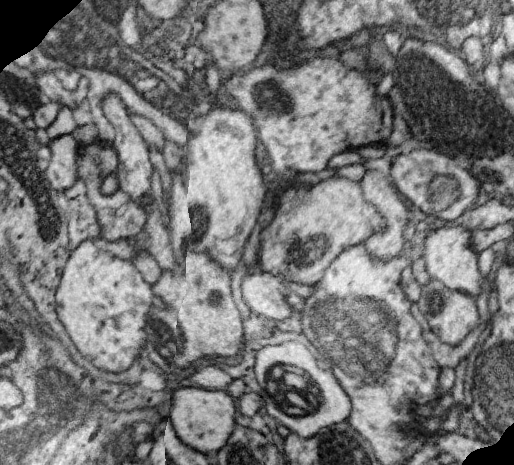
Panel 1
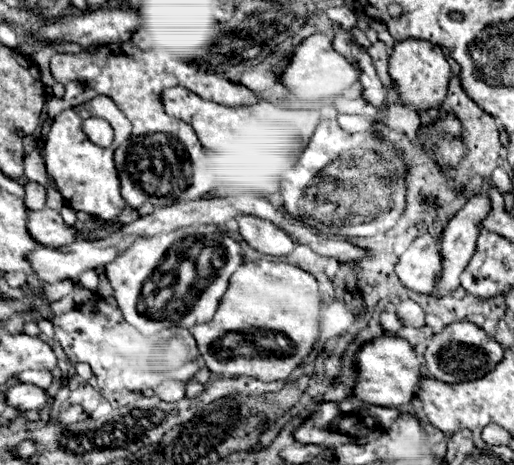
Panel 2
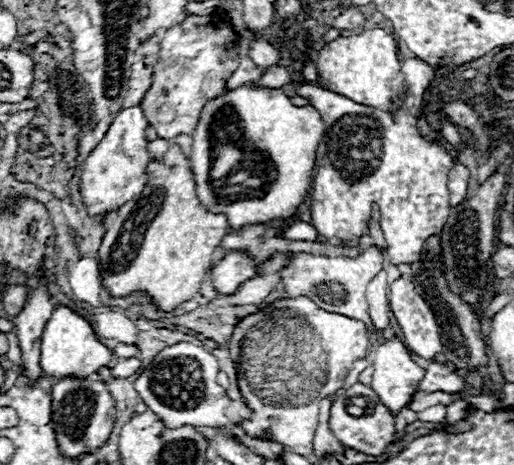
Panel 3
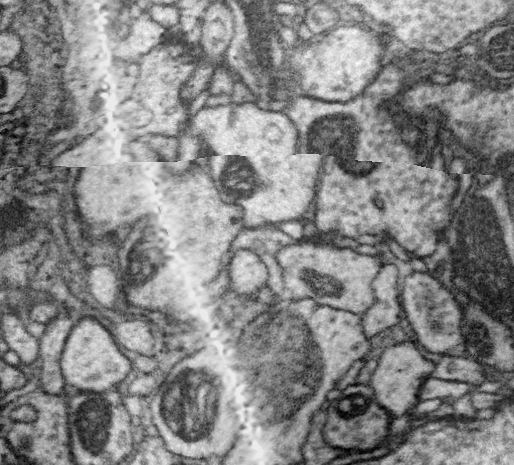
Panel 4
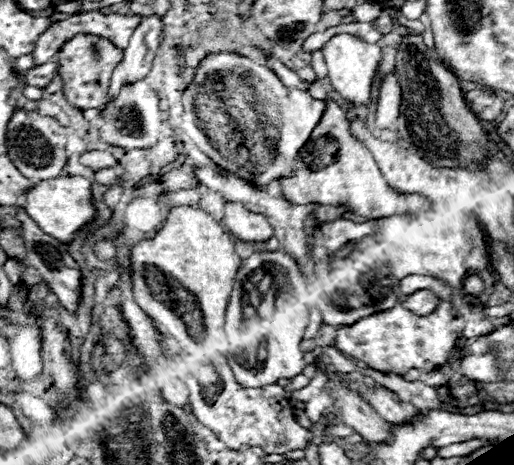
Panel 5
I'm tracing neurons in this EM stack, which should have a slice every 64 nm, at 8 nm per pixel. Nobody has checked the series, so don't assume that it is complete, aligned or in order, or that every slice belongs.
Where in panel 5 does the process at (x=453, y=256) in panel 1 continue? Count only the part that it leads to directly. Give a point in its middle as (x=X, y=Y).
(x=353, y=66)

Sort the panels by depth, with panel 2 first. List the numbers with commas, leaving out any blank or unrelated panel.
2, 5, 3, 4, 1

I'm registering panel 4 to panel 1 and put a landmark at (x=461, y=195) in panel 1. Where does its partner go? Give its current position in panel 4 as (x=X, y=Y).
(x=447, y=339)

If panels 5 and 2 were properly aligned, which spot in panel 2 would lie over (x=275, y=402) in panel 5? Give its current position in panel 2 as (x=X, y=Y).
(x=105, y=317)

